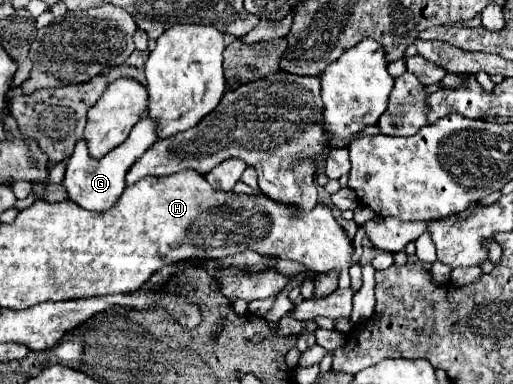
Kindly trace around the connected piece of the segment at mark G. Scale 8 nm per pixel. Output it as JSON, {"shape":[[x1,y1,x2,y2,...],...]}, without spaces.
{"shape":[[150,115,142,117,142,119,132,127,128,139,126,139,120,147,108,151,108,155,104,155,104,157,100,157,100,159,92,159,92,157,88,155,86,143,84,143,84,141,78,141,78,143,76,143,76,149,74,149,74,153,72,153,72,157,68,159,68,169,66,169,66,175,64,175,64,181,62,181,62,185,64,185,66,193,68,193,68,199,72,199,72,201,78,203,80,207,92,209,92,211,106,211,106,209,110,209,110,207,120,199,120,195,122,195,122,191,124,191,124,187,126,187,126,185,124,185,124,175,128,173,128,169,130,169,156,141,158,141,158,137,156,137,156,121,154,121]]}

